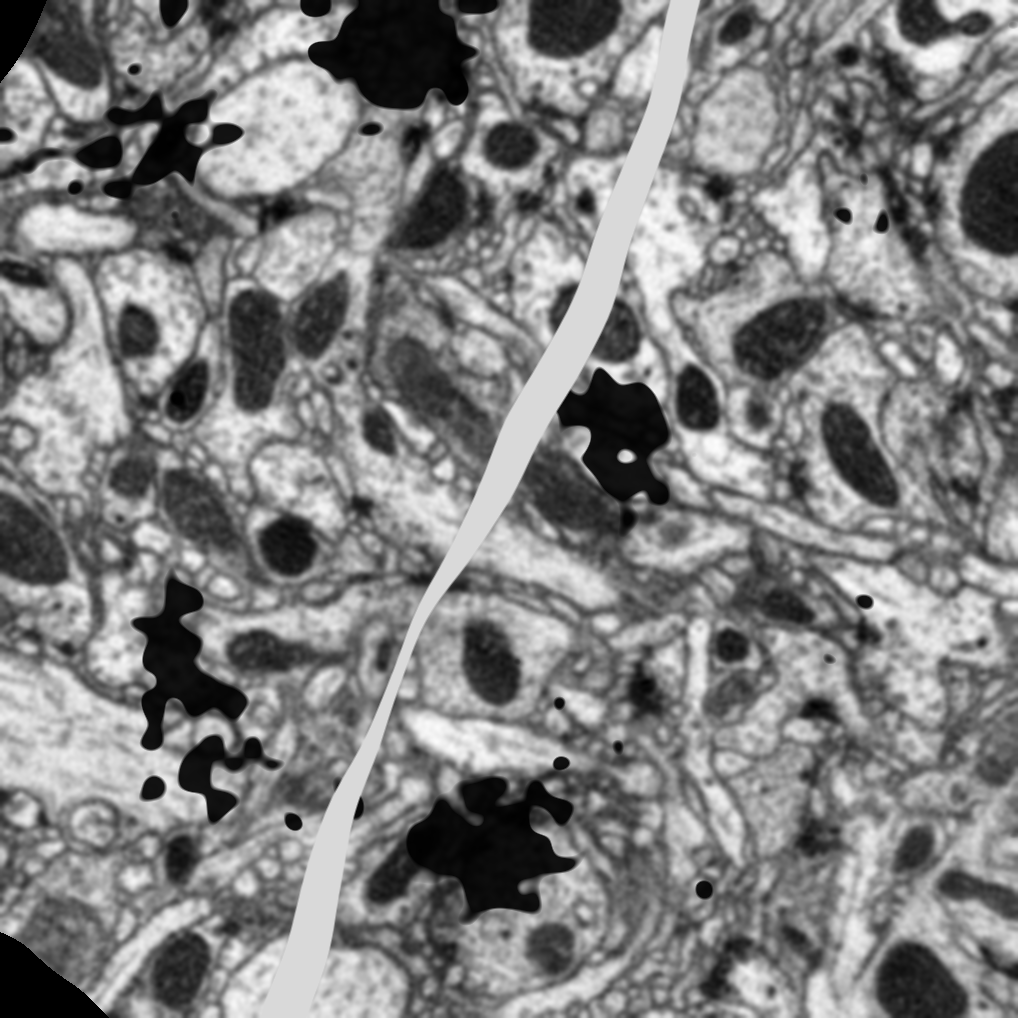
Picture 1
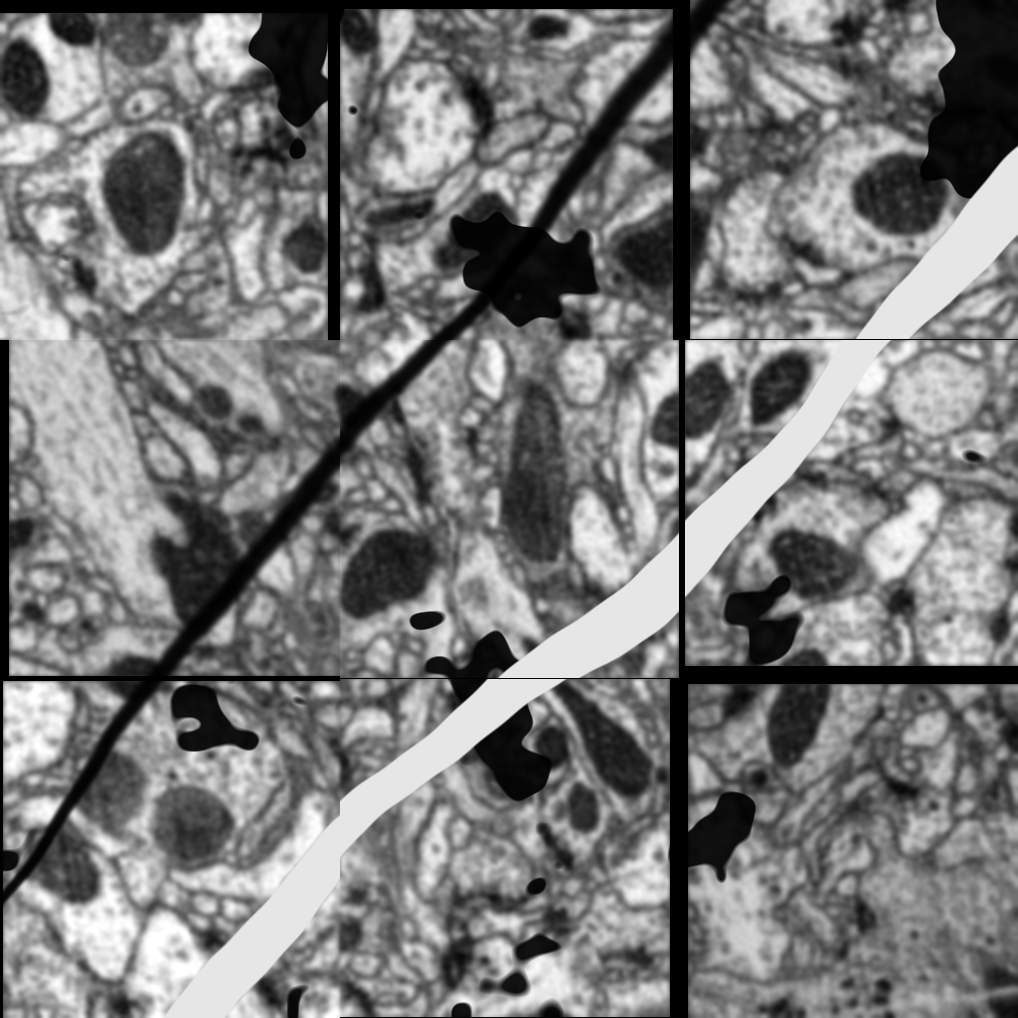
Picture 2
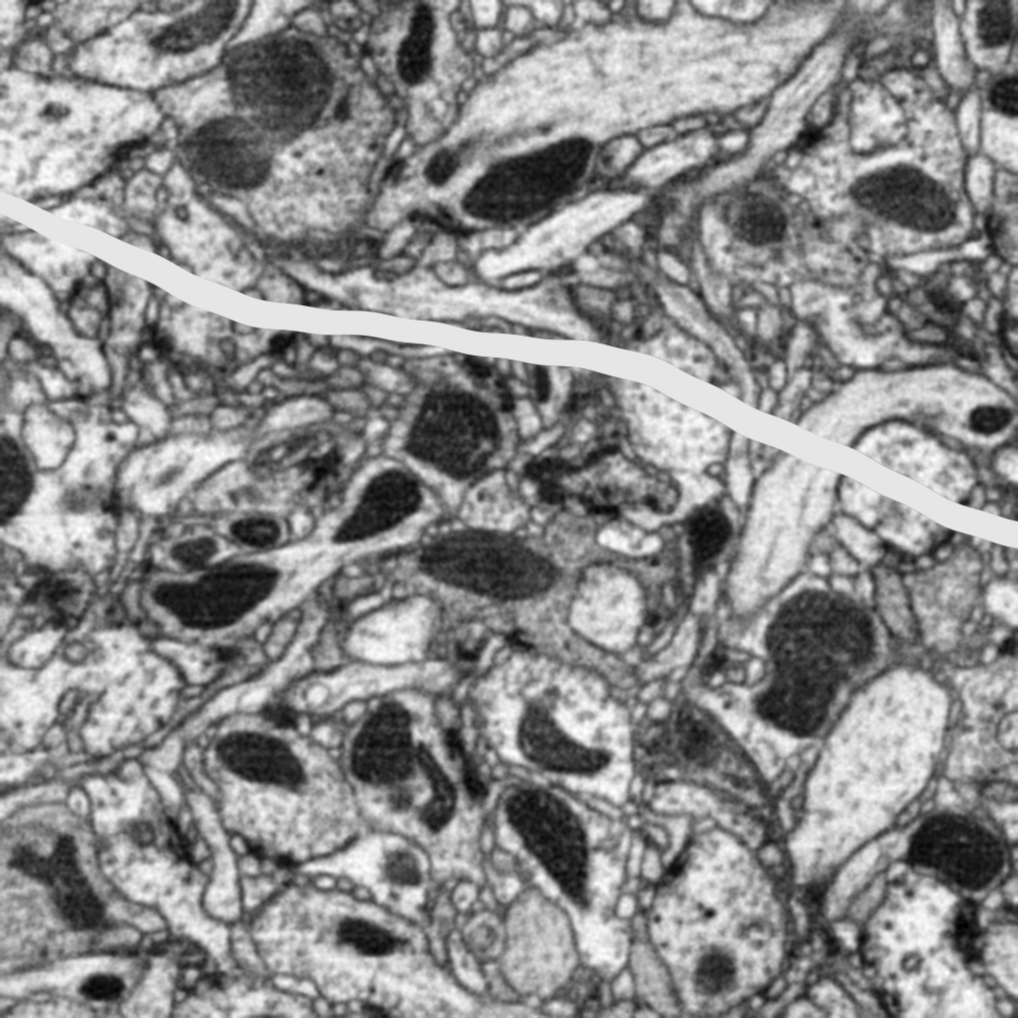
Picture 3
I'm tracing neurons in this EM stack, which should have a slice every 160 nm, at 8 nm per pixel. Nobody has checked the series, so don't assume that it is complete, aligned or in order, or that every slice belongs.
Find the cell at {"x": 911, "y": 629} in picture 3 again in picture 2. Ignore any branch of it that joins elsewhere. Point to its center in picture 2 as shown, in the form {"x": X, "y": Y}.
{"x": 507, "y": 135}

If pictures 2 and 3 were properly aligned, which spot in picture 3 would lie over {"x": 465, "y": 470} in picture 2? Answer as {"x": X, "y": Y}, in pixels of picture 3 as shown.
{"x": 525, "y": 498}

